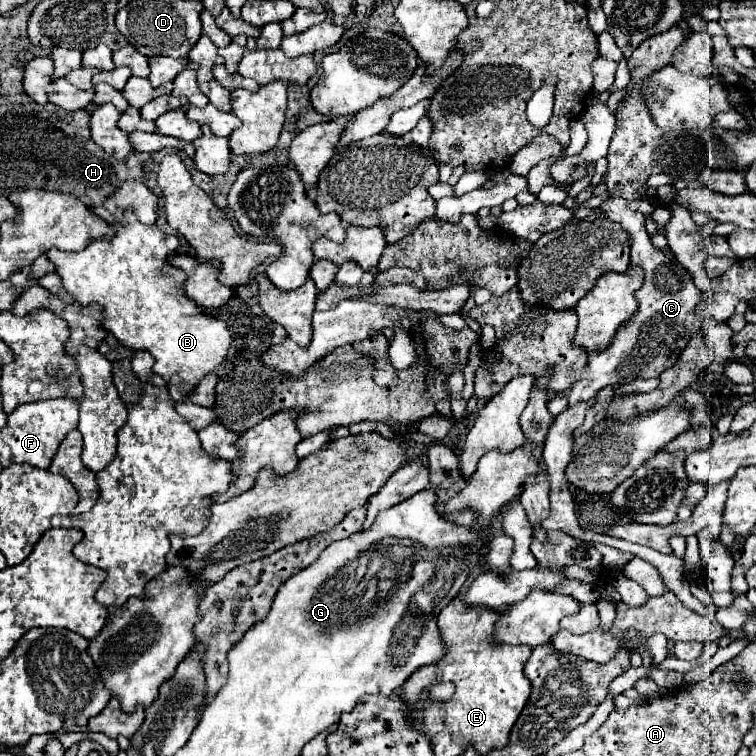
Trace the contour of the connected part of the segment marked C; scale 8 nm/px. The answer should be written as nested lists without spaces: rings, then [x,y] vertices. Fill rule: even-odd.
[[[608,198],[606,202],[602,202],[602,208],[604,208],[608,218],[612,218],[614,222],[618,222],[626,230],[626,234],[630,238],[630,250],[632,250],[630,264],[644,270],[644,284],[636,292],[636,298],[640,302],[638,304],[638,314],[628,322],[628,326],[622,326],[622,330],[618,330],[618,334],[614,336],[614,342],[602,354],[592,354],[590,356],[588,366],[584,370],[584,378],[578,380],[568,392],[568,404],[570,406],[574,406],[578,402],[588,402],[590,398],[596,396],[596,392],[602,386],[612,386],[612,384],[620,384],[620,382],[632,382],[636,378],[646,378],[646,376],[648,378],[658,378],[666,368],[674,366],[674,362],[680,358],[680,354],[686,348],[692,334],[696,334],[702,328],[702,320],[696,314],[696,304],[700,302],[698,288],[694,286],[690,274],[680,266],[680,262],[676,262],[676,258],[672,254],[666,254],[666,252],[652,246],[652,242],[650,242],[650,238],[646,234],[646,228],[644,228],[644,214],[632,212],[624,198]],[[640,348],[648,348],[648,360],[642,358]]]

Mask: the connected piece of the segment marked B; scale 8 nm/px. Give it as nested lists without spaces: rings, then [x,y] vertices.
[[[124,210],[122,220],[116,220],[110,226],[116,232],[110,240],[97,239],[82,252],[48,250],[46,258],[54,264],[56,274],[62,278],[62,286],[74,296],[74,300],[78,300],[82,306],[94,302],[100,304],[104,330],[114,334],[128,348],[148,350],[156,360],[152,370],[166,380],[172,400],[184,400],[196,386],[196,382],[200,382],[226,358],[226,352],[232,342],[230,332],[222,320],[210,318],[192,300],[184,298],[184,274],[176,268],[168,268],[166,264],[166,258],[178,248],[178,236],[164,234],[156,226],[146,226],[138,222],[134,212],[130,210]]]

